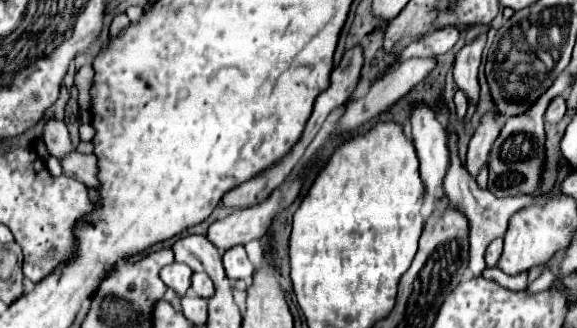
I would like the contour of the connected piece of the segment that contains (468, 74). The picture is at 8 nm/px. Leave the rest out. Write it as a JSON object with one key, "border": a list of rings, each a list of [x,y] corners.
{"border":[[[486,35],[478,37],[474,43],[460,49],[454,63],[454,81],[458,89],[466,95],[468,103],[478,103],[478,67],[480,67],[480,55],[486,43]]]}

